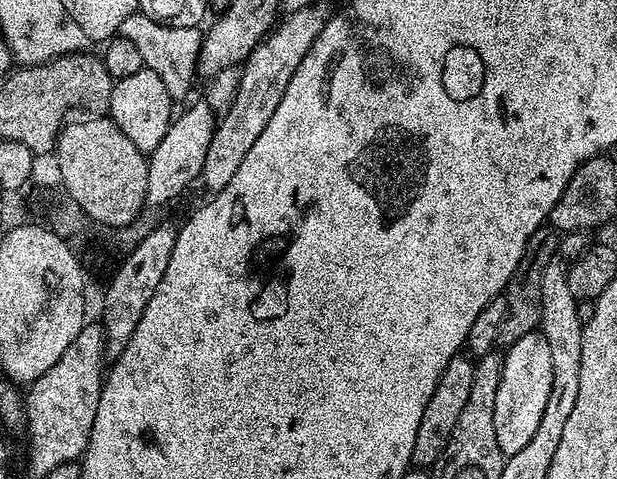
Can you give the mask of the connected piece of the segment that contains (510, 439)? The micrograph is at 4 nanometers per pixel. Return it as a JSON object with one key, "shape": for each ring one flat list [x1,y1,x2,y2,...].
{"shape":[[540,331,527,333,506,349,493,412,497,446,501,448,504,457,511,457,525,448,537,432,546,401,549,400,552,382,553,359,549,342]]}

